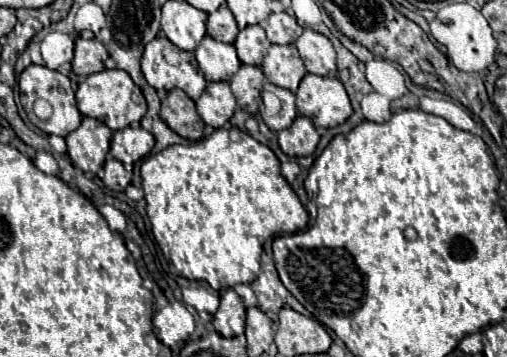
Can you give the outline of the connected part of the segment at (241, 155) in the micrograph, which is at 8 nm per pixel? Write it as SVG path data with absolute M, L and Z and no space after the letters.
M219 128L213 134L209 134L207 138L193 142L189 146L181 146L181 144L173 144L171 148L161 150L159 154L149 156L143 166L141 166L141 178L143 178L143 192L145 192L145 202L147 202L147 216L151 220L151 230L153 236L163 252L163 256L169 260L169 270L177 276L183 276L187 280L203 280L207 282L213 290L223 292L227 288L233 288L235 284L249 284L257 278L259 274L259 260L261 260L261 252L263 252L263 242L271 236L279 236L279 234L291 234L291 232L299 232L307 226L309 222L309 214L305 212L305 208L301 206L297 194L291 190L291 186L287 184L287 180L281 176L279 170L279 160L273 154L271 148L267 148L265 144L253 140L247 132L239 130L239 128Z

